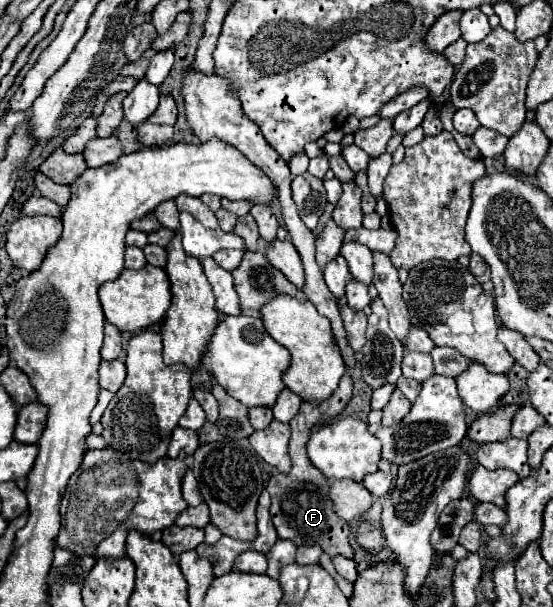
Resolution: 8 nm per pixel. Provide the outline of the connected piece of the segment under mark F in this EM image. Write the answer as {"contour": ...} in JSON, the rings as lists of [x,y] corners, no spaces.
{"contour":[[[346,373],[340,379],[340,385],[338,385],[336,393],[332,393],[332,397],[328,401],[324,401],[324,405],[302,403],[300,413],[290,421],[292,437],[290,437],[288,455],[292,459],[292,471],[272,475],[270,481],[268,481],[268,487],[266,487],[270,497],[272,497],[270,515],[272,515],[272,523],[278,531],[278,537],[292,541],[296,547],[316,543],[330,557],[336,557],[336,555],[354,557],[354,547],[350,545],[352,531],[350,531],[350,525],[336,515],[334,503],[330,499],[330,483],[324,477],[324,473],[320,473],[320,469],[316,469],[312,465],[312,461],[308,459],[306,443],[308,443],[308,437],[310,437],[312,429],[328,423],[330,419],[336,419],[344,411],[344,407],[348,405],[350,397],[352,397],[352,379]]]}

